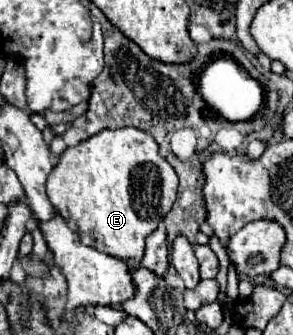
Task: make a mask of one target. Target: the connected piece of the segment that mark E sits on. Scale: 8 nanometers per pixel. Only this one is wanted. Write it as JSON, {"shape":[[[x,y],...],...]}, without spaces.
{"shape":[[[138,128],[102,130],[78,146],[66,148],[46,182],[52,206],[66,220],[66,224],[78,232],[82,244],[92,246],[108,256],[134,262],[142,260],[146,236],[156,230],[160,220],[172,208],[172,202],[176,200],[176,186],[178,176],[174,168],[158,154],[156,140]]]}

